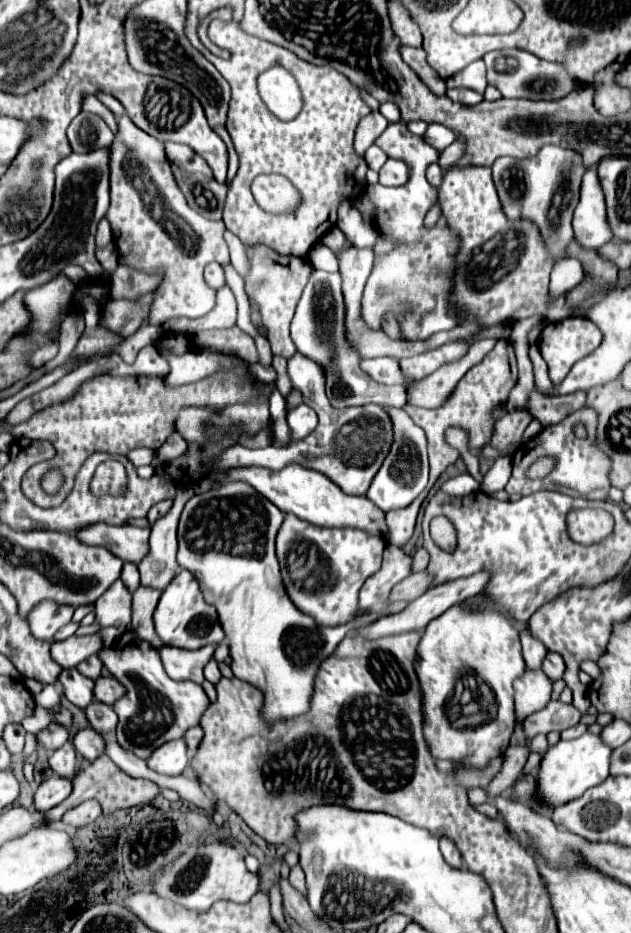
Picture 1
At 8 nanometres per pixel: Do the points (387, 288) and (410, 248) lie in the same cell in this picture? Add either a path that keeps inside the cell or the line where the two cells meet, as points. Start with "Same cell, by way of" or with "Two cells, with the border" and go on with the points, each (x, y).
Same cell, by way of (398, 269)

